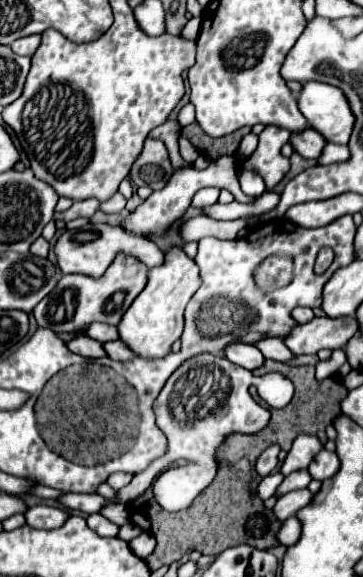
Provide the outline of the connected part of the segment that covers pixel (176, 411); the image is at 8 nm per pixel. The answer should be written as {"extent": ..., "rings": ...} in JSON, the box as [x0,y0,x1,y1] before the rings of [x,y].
{"extent":[59,354,295,514],"rings":[[[203,354],[203,356],[197,356],[189,362],[185,362],[171,374],[171,378],[167,380],[167,384],[163,386],[163,390],[159,392],[159,396],[153,404],[153,412],[157,416],[157,426],[167,436],[167,454],[157,458],[143,472],[135,474],[133,480],[129,482],[129,486],[121,488],[113,500],[107,500],[99,494],[65,494],[65,496],[61,496],[59,502],[65,504],[67,508],[75,508],[75,510],[81,510],[87,514],[99,514],[103,510],[103,506],[107,506],[107,504],[127,504],[127,502],[135,500],[147,488],[153,486],[153,482],[157,480],[159,474],[163,474],[171,466],[177,466],[179,461],[180,466],[185,466],[187,462],[201,462],[201,466],[205,466],[206,489],[217,476],[217,468],[219,468],[217,452],[221,450],[223,442],[231,434],[237,434],[237,432],[239,434],[257,434],[269,424],[271,414],[267,408],[259,406],[251,398],[251,394],[249,394],[251,384],[257,388],[261,400],[265,400],[274,409],[280,409],[289,404],[295,391],[291,380],[283,374],[271,372],[271,374],[263,376],[254,375],[253,382],[253,374],[249,370],[235,366],[225,358],[213,358],[213,356]]]}

